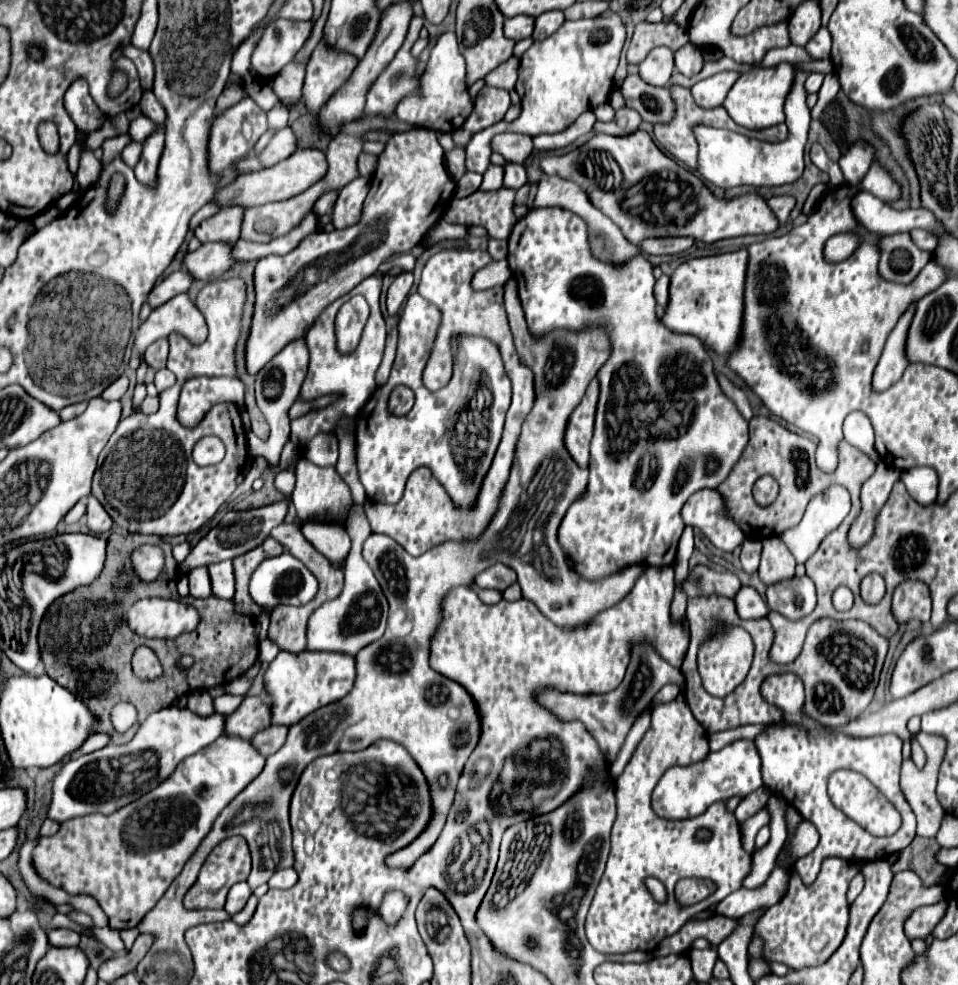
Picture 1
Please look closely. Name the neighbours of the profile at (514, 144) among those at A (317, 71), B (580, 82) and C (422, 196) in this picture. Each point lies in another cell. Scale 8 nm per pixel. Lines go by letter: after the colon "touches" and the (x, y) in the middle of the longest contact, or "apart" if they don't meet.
A: apart
B: touches (518, 132)
C: apart

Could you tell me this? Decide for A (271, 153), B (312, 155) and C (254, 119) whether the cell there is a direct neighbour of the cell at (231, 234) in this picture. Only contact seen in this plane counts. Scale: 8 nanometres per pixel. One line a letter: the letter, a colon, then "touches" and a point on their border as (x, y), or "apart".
A: apart
B: touches (234, 204)
C: apart

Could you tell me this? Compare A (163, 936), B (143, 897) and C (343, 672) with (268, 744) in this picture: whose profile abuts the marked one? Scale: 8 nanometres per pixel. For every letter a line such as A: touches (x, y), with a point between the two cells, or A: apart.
A: touches (281, 745)
B: touches (256, 748)
C: touches (280, 723)

